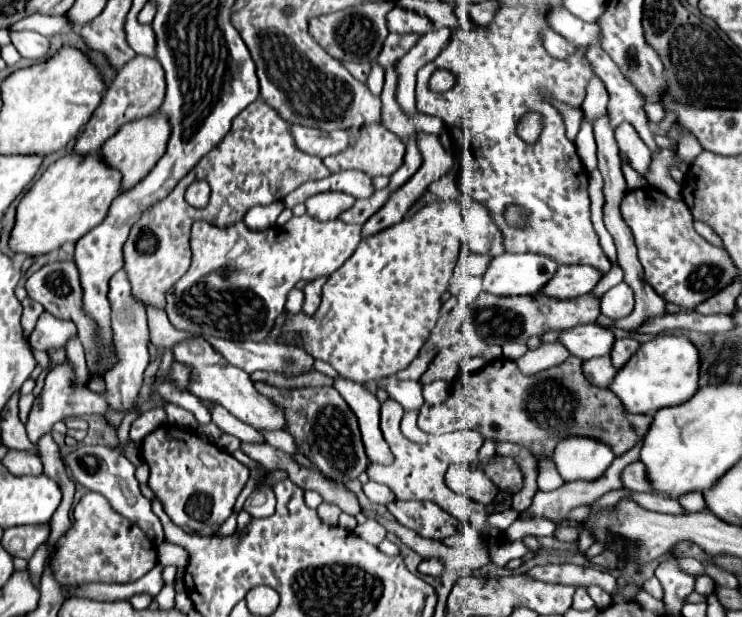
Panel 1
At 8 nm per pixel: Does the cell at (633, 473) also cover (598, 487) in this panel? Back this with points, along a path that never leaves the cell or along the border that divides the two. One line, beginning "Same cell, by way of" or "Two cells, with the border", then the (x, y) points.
Two cells, with the border (623, 490), (623, 484), (621, 483), (620, 478), (622, 470), (624, 470), (625, 465), (631, 464), (633, 461), (639, 461)

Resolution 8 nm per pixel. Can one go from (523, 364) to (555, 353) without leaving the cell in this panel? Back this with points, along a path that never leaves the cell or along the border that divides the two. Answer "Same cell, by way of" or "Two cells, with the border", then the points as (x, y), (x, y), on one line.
Same cell, by way of (539, 362)

